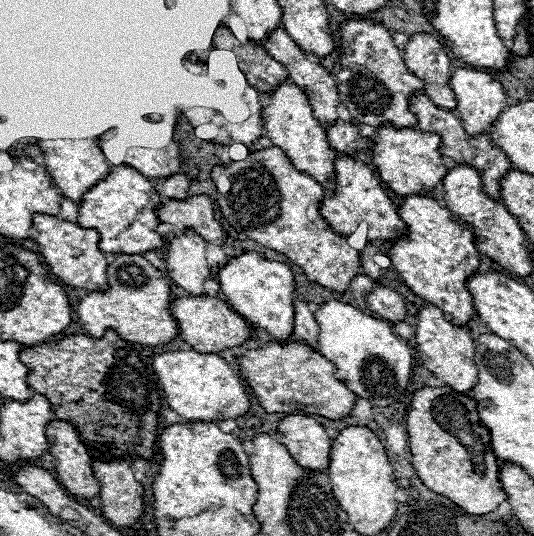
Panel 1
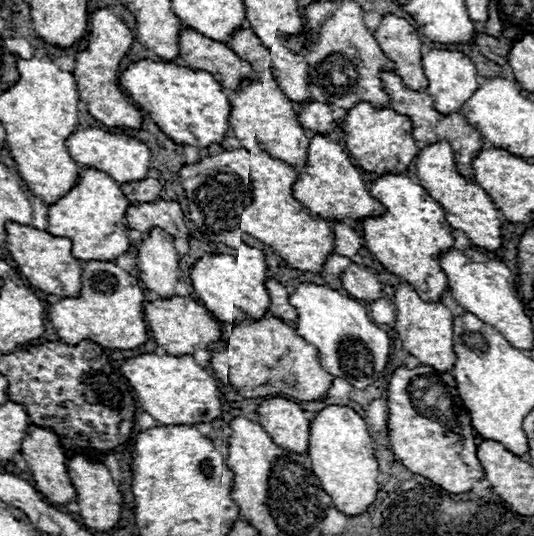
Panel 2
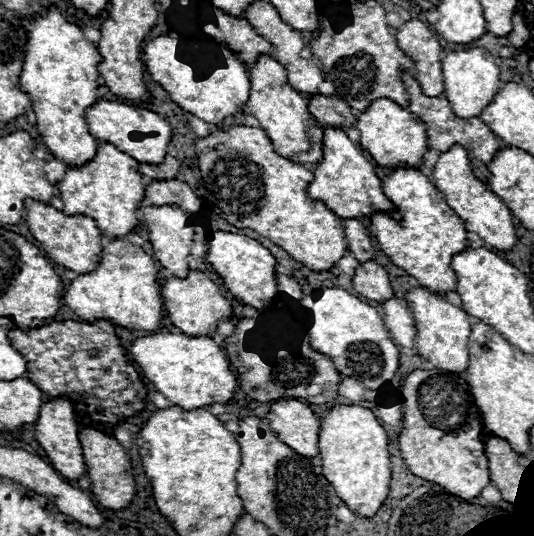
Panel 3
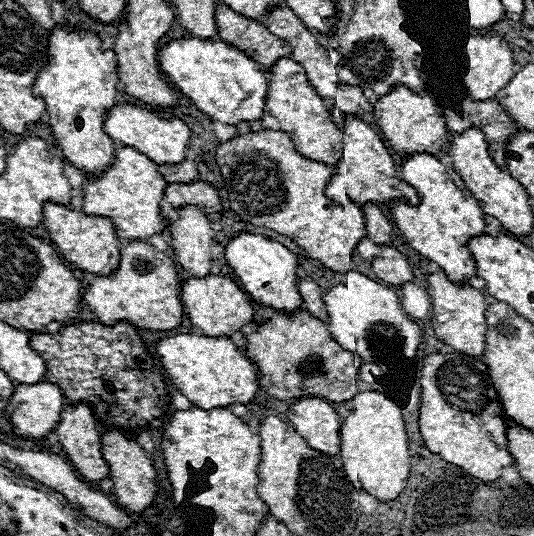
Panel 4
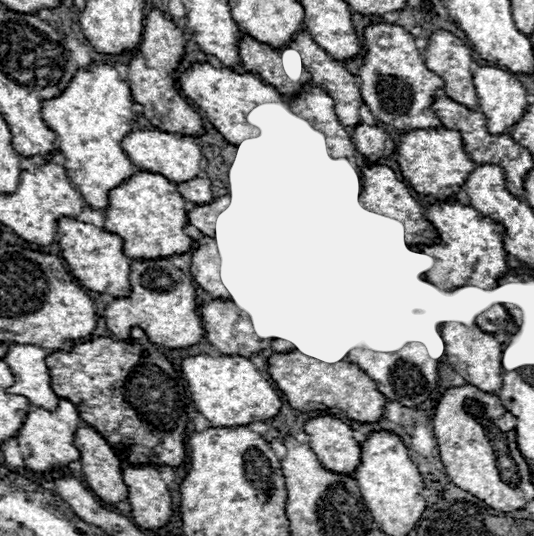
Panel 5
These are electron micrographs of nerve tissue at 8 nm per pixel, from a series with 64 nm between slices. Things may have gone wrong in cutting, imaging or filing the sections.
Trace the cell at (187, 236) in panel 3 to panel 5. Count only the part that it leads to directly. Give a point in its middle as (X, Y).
(211, 266)

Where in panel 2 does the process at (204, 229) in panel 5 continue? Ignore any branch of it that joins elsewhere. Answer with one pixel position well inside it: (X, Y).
(142, 216)

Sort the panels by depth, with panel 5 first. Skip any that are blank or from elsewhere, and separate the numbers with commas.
5, 1, 2, 4, 3

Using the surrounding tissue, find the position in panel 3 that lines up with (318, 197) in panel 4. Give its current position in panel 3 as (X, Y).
(303, 203)

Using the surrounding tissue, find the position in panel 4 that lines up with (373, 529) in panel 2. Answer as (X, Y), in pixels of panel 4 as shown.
(406, 521)

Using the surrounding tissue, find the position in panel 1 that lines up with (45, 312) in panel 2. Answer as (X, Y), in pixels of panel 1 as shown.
(69, 300)

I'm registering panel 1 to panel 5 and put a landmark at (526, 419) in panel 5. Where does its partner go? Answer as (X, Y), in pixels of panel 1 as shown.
(502, 426)

